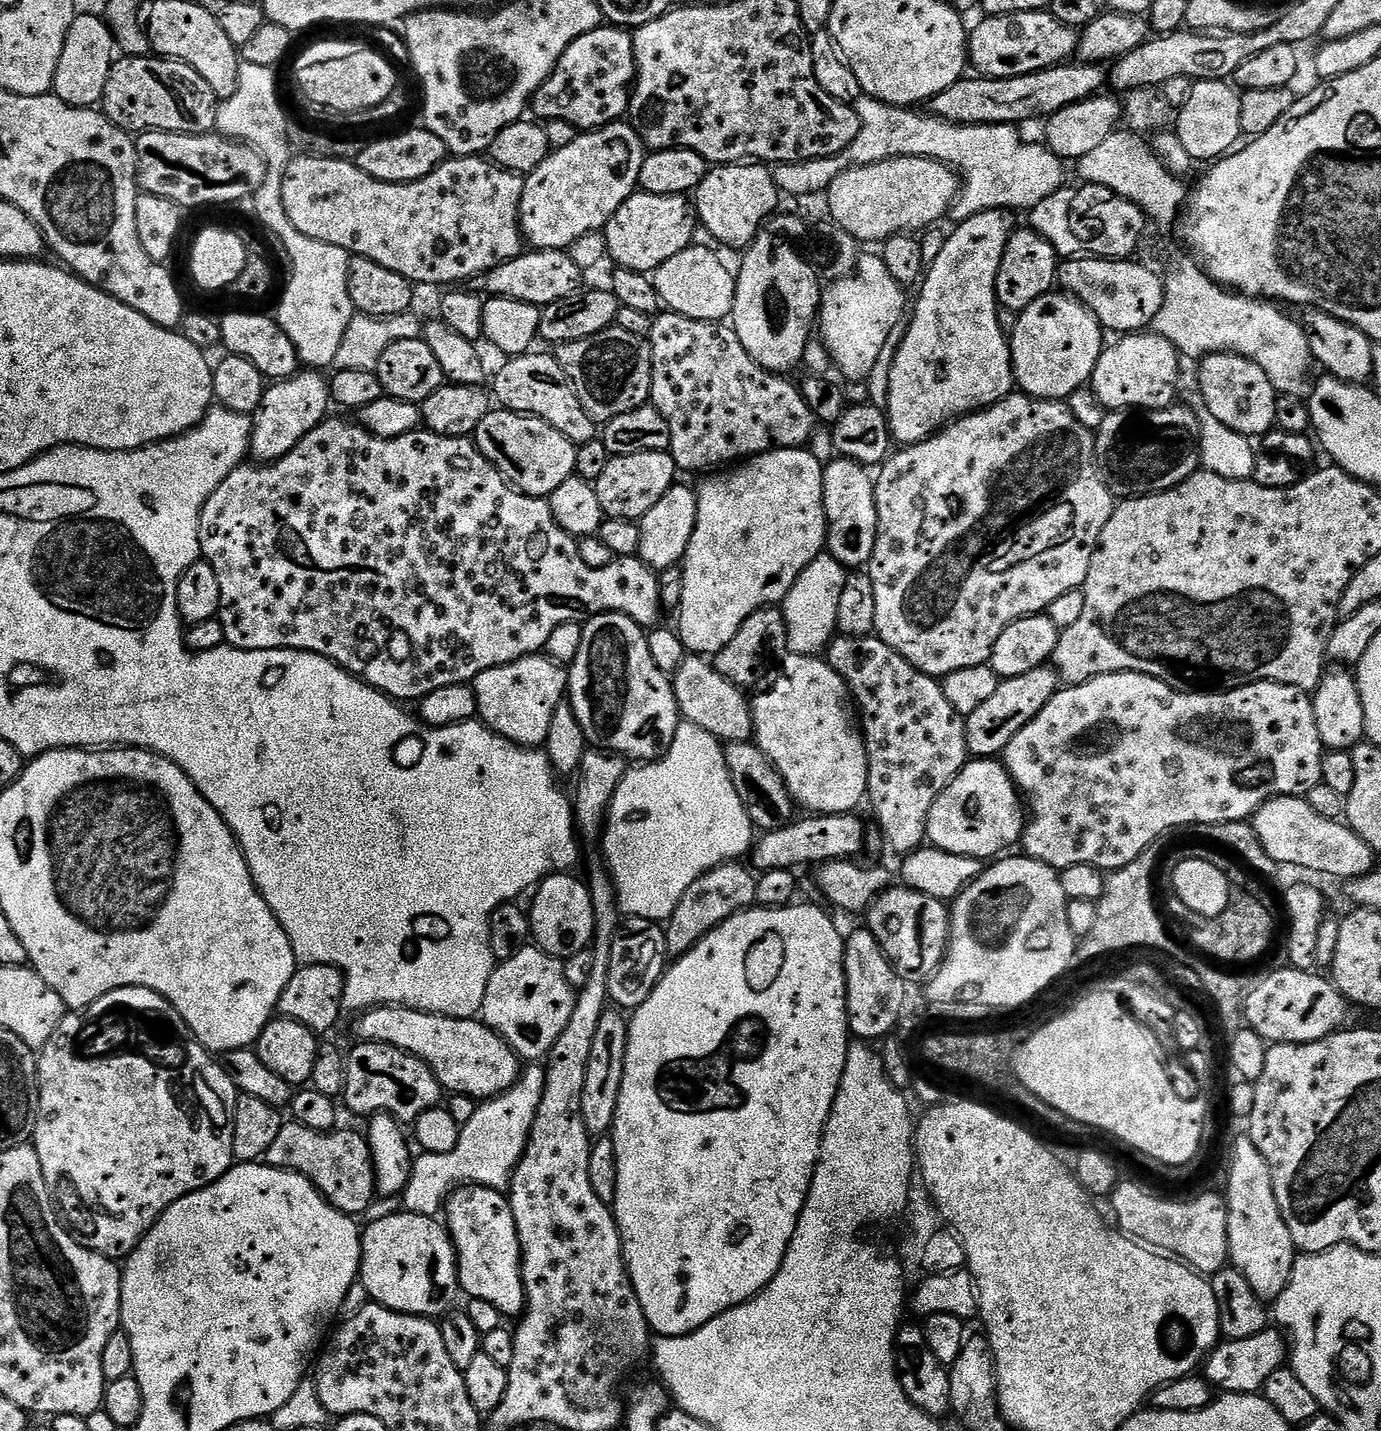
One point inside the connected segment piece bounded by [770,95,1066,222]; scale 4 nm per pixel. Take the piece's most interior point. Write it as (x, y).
(998, 170)

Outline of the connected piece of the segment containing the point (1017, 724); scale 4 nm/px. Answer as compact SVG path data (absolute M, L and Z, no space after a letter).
M1051 666L1035 668L1030 670L1030 674L1018 674L1001 679L998 690L994 690L994 695L965 719L964 729L969 757L999 757L1004 748L1010 746L1014 734L1018 734L1022 726L1029 724L1061 687L1062 681L1057 676L1055 668Z

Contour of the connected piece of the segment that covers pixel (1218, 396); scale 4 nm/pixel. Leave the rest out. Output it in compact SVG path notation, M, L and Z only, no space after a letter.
M1213 352L1212 355L1203 357L1199 364L1203 407L1208 408L1210 414L1222 422L1222 426L1230 426L1230 430L1249 438L1263 438L1276 428L1278 394L1270 378L1266 378L1262 366L1233 352Z

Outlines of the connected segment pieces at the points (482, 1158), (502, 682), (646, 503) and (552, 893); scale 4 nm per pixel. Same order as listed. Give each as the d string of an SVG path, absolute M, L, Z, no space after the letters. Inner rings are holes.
M540 1066L525 1067L513 1088L477 1103L476 1112L461 1127L458 1146L450 1154L417 1155L412 1162L412 1177L402 1193L403 1207L414 1214L439 1217L457 1186L480 1184L483 1188L507 1189L526 1150L528 1135L542 1102L544 1073L545 1069Z
M547 654L523 656L509 664L482 670L482 674L478 674L478 678L471 681L470 686L476 695L476 716L486 727L502 734L502 738L510 742L521 744L523 748L536 748L547 741L554 710L558 710L558 706L565 703L568 690L568 668L551 660Z
M643 452L642 454L626 454L625 456L613 456L610 462L606 462L606 470L602 478L595 480L598 502L602 502L602 510L605 517L613 516L623 520L635 520L639 522L677 483L678 469L672 453L667 452Z
M549 874L540 881L535 889L536 897L530 907L532 921L531 939L535 947L557 958L567 958L585 951L591 945L595 935L594 902L590 890L583 879L568 874Z

